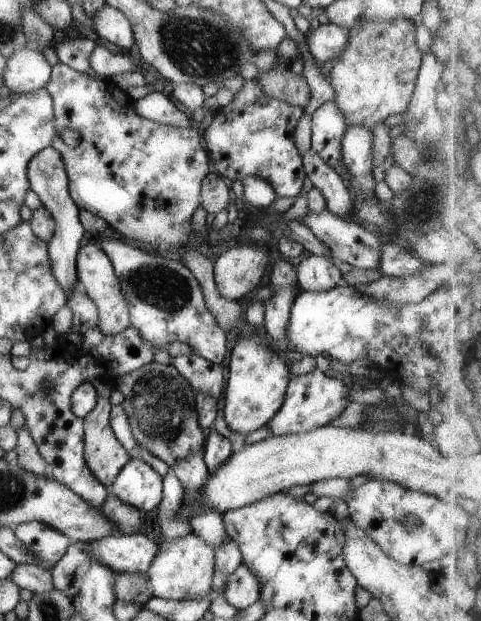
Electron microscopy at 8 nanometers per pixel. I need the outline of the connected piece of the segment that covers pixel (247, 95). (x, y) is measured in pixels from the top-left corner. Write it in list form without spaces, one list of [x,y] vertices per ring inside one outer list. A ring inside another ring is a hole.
[[[247,79],[227,107],[219,108],[204,131],[212,171],[232,181],[258,175],[272,185],[278,197],[295,197],[306,171],[294,142],[294,131],[303,109],[269,97],[253,79]]]

